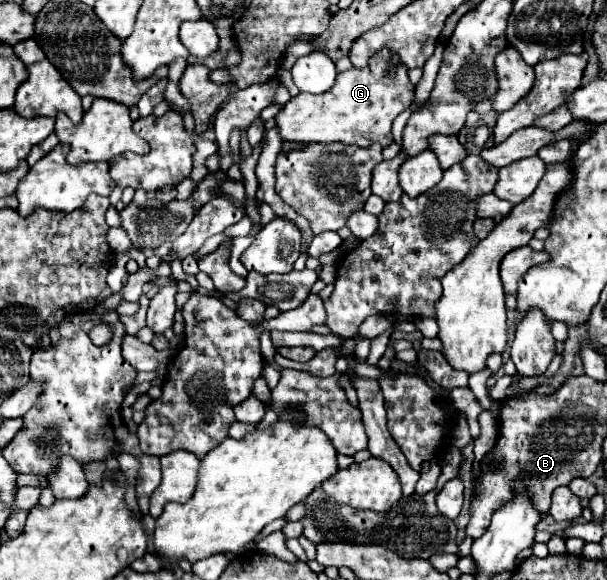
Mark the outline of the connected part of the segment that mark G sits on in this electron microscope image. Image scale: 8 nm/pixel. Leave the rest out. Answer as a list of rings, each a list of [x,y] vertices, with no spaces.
[[[378,51],[364,69],[350,69],[344,73],[338,73],[336,83],[332,89],[328,89],[322,95],[310,95],[310,93],[300,93],[292,97],[280,113],[274,117],[278,135],[284,141],[300,141],[300,143],[344,143],[344,145],[356,145],[356,147],[370,147],[372,143],[380,143],[382,147],[388,147],[392,143],[392,121],[412,103],[414,97],[414,85],[408,79],[406,67],[396,67],[394,59],[386,55],[386,51]]]

